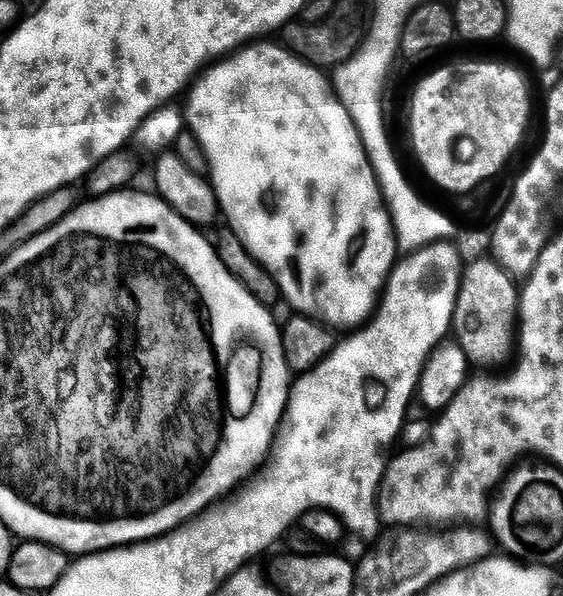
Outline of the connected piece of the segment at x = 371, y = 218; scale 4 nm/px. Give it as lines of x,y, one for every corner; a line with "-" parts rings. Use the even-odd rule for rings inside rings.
249,45
243,48
242,53
227,56
226,61
217,62
211,69
205,70
202,77
195,80
194,86
187,92
187,95
189,94
188,107
186,106
187,126
196,134
197,141
204,143
204,155
212,166
210,182
216,190
216,198
220,200
223,218
228,218
227,226
236,232
248,252
276,278
283,302
292,303
293,312
307,313
323,321
329,328
359,328
372,318
374,305
379,304
382,289
388,286
390,265
395,264
398,259
396,240
390,237
388,208
382,205
380,185
374,181
371,166
366,165
364,144
358,141
354,121
348,118
347,111
341,108
339,102
334,101
333,88
324,87
325,72
310,69
298,56
286,53
283,46
260,46
264,45

